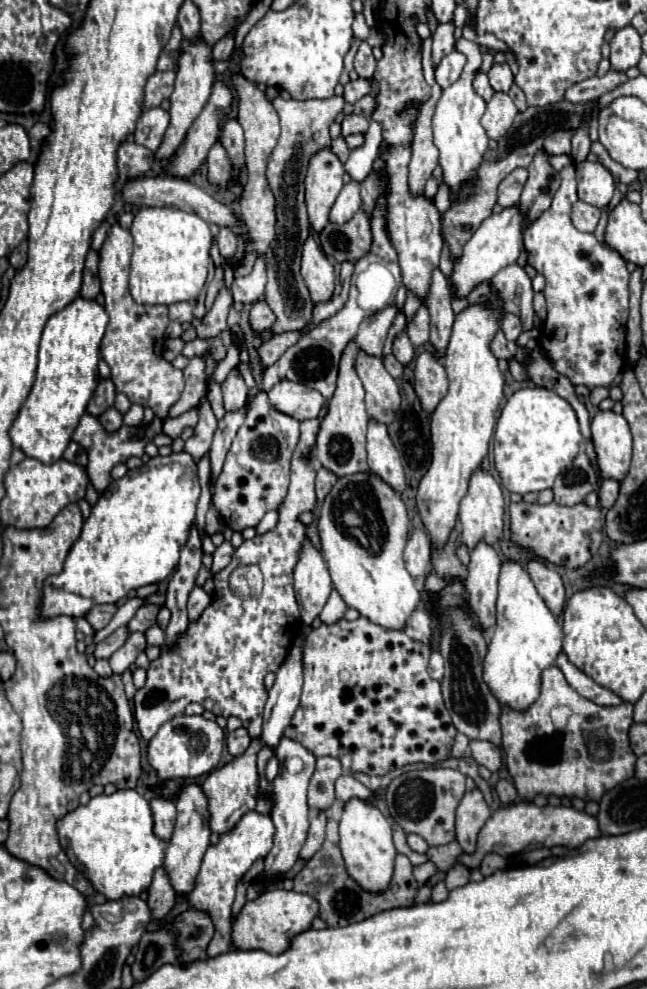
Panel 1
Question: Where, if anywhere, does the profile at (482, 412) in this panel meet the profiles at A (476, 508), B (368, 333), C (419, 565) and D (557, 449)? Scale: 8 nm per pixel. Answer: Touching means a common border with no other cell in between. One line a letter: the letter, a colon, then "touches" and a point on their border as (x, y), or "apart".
A: touches (465, 494)
B: apart
C: touches (428, 535)
D: touches (496, 423)

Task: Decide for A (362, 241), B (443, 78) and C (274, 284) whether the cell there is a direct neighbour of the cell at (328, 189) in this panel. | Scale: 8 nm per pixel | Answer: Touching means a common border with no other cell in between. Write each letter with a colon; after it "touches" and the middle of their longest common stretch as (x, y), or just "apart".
A: touches (322, 229)
B: apart
C: touches (304, 189)

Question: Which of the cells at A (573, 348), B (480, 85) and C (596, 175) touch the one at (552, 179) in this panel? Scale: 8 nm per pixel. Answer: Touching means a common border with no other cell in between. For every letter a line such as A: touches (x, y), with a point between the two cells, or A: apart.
A: touches (552, 197)
B: apart
C: apart

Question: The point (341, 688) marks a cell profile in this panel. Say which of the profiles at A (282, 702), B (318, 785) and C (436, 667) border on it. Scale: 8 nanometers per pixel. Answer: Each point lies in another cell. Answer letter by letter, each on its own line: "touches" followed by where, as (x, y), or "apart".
A: touches (301, 686)
B: touches (334, 757)
C: touches (428, 671)

